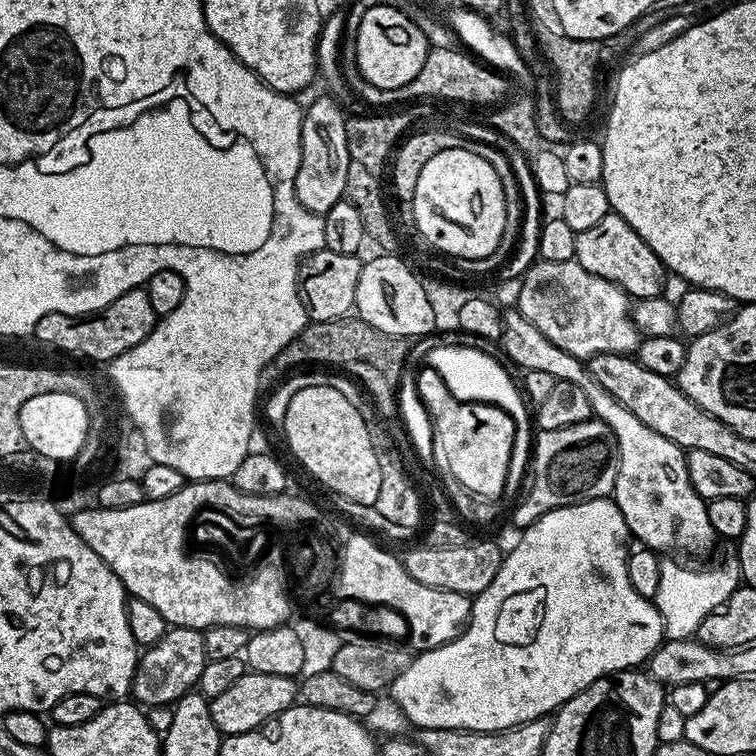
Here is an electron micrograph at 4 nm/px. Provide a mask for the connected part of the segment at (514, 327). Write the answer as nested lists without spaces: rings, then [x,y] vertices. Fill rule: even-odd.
[[[505,311],[502,319],[504,352],[520,370],[542,370],[557,380],[582,386],[582,390],[586,390],[586,398],[590,398],[593,417],[606,422],[616,436],[618,474],[611,499],[615,500],[618,510],[622,510],[629,533],[635,539],[637,536],[640,539],[637,541],[643,547],[651,548],[657,554],[685,552],[688,556],[700,556],[710,551],[718,543],[718,537],[714,526],[710,526],[706,501],[688,480],[685,449],[670,442],[670,438],[662,438],[662,434],[654,434],[650,426],[642,426],[642,422],[638,422],[638,418],[634,418],[626,406],[619,404],[613,396],[606,394],[606,390],[602,390],[602,386],[598,386],[598,382],[594,382],[581,357],[572,356],[554,346],[554,342],[550,342],[542,330],[538,330],[538,326],[534,326],[534,322],[530,322],[520,311]]]

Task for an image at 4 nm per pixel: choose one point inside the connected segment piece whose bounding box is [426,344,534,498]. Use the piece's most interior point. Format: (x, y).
(470, 375)

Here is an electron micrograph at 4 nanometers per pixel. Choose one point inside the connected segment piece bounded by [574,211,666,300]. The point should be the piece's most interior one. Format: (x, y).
(611, 249)

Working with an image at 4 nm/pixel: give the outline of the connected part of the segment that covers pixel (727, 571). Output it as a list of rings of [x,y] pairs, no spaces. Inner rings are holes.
[[[661,559],[662,578],[658,578],[658,594],[654,603],[664,623],[665,637],[669,640],[691,640],[695,637],[698,626],[702,626],[702,618],[706,618],[706,614],[721,608],[730,598],[730,594],[734,594],[737,588],[741,587],[740,566],[735,559],[732,559],[724,560],[721,564],[708,564],[705,568],[687,568],[676,560],[679,559]]]

